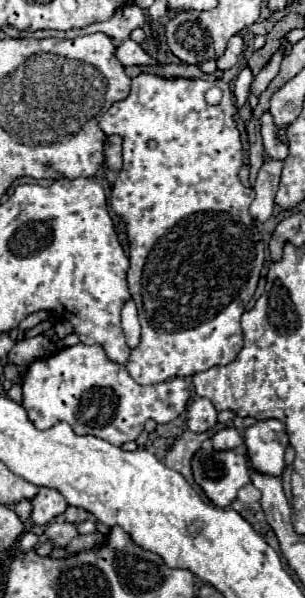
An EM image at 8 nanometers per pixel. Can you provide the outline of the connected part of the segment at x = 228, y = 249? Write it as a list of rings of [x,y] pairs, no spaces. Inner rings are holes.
[[[139,74],[137,78],[133,78],[129,96],[125,100],[115,102],[103,114],[103,118],[99,122],[101,130],[105,134],[117,134],[123,138],[123,168],[113,184],[111,208],[127,224],[127,236],[129,236],[129,262],[131,262],[131,266],[127,270],[127,284],[129,284],[131,298],[135,300],[137,310],[139,310],[141,340],[131,350],[131,356],[129,356],[125,366],[127,366],[131,378],[139,384],[157,384],[157,382],[163,382],[163,380],[169,380],[175,376],[193,376],[195,372],[209,370],[211,366],[217,366],[217,364],[229,364],[235,360],[235,356],[243,348],[243,330],[241,330],[239,318],[245,312],[245,306],[257,288],[261,268],[265,262],[265,244],[263,244],[261,232],[255,228],[255,222],[249,214],[249,204],[253,202],[253,188],[245,188],[237,176],[239,168],[243,166],[243,144],[239,138],[237,124],[233,120],[235,114],[237,114],[237,104],[233,100],[233,92],[231,92],[229,84],[223,80],[207,82],[207,80],[161,78],[155,74]],[[213,86],[221,88],[221,92],[223,92],[223,98],[217,106],[211,106],[205,102],[205,92]]]

